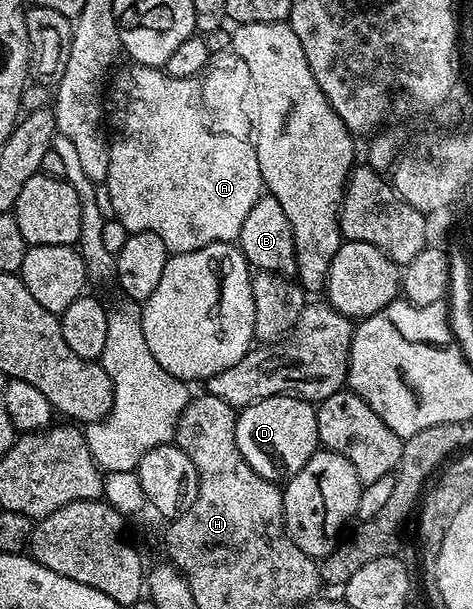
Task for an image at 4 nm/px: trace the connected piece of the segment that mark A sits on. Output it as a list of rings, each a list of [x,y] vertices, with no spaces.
[[[130,65],[127,71],[120,71],[117,72],[117,75],[119,74],[118,80],[116,80],[116,75],[112,83],[112,95],[114,91],[115,103],[114,111],[118,114],[118,136],[115,139],[113,136],[109,140],[110,160],[108,161],[108,177],[104,184],[104,195],[106,199],[107,197],[110,198],[110,207],[114,210],[115,217],[122,222],[124,232],[151,231],[156,233],[164,241],[168,251],[176,255],[195,251],[204,245],[229,243],[237,240],[240,233],[240,225],[244,225],[244,217],[248,217],[248,212],[252,210],[252,205],[256,205],[256,201],[264,193],[260,161],[253,142],[247,141],[245,143],[244,140],[237,139],[234,135],[217,135],[206,124],[206,119],[202,116],[204,108],[200,97],[200,83],[197,78],[177,79],[157,67],[140,67],[137,65]]]

